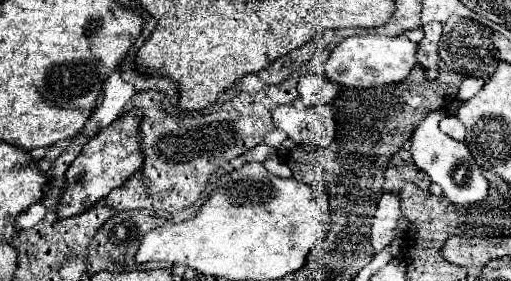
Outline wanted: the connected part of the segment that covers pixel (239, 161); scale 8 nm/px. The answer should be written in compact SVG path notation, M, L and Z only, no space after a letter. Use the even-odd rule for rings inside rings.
M256 145L256 147L252 147L248 153L232 159L230 163L232 163L234 169L240 169L244 163L250 163L250 161L264 163L266 159L270 159L270 157L274 157L274 155L276 155L276 149L272 149L272 147L268 147L268 145Z

